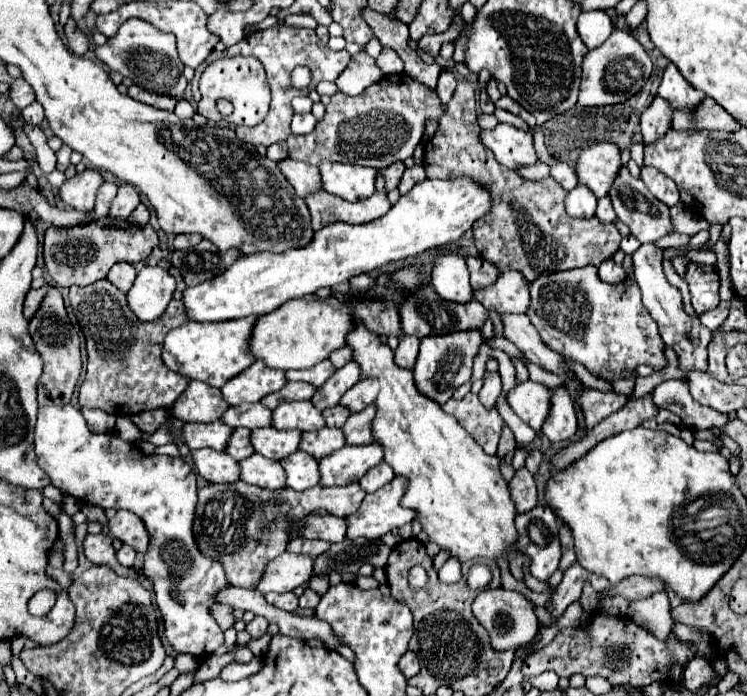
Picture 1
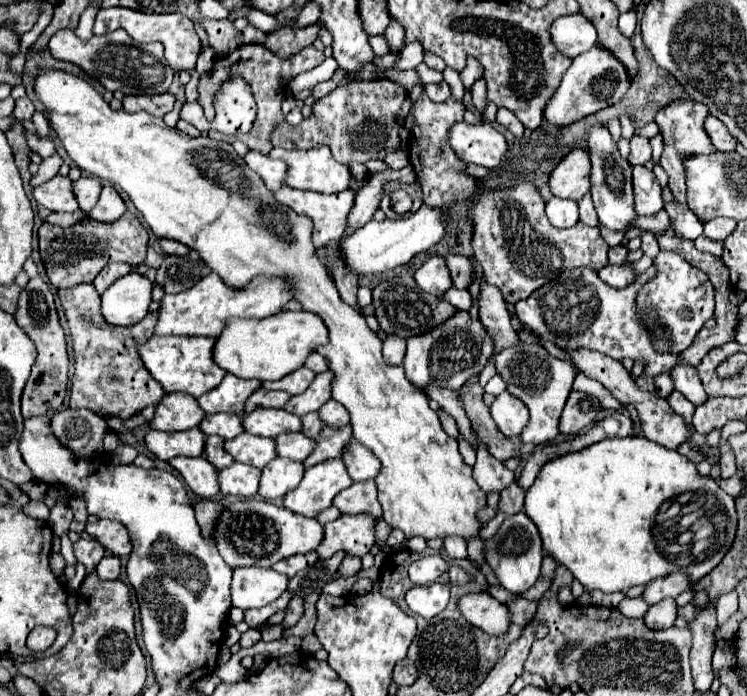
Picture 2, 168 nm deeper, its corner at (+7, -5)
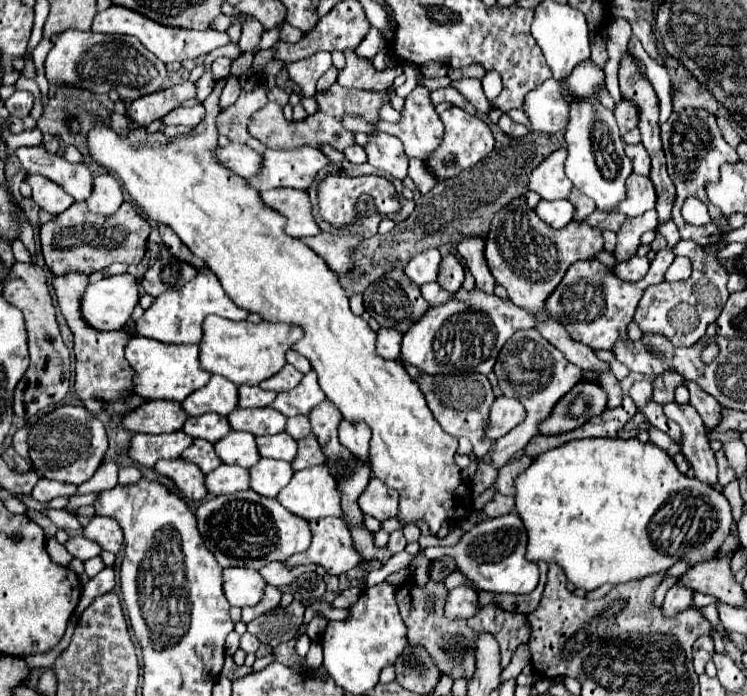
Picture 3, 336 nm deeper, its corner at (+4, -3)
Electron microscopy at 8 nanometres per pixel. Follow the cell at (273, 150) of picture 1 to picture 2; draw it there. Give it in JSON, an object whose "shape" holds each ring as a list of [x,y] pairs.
{"shape":[[[328,146],[310,150],[272,148],[270,158],[278,158],[288,164],[290,172],[286,184],[290,188],[312,190],[322,194],[338,194],[350,188],[352,174],[348,166],[334,162]]]}

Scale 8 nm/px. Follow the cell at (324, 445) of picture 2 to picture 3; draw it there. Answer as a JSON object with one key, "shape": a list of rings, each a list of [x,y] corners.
{"shape":[[[309,434],[307,438],[301,438],[297,440],[297,456],[295,460],[291,462],[291,468],[297,472],[297,470],[303,470],[303,468],[311,468],[311,466],[317,466],[317,464],[325,464],[325,456],[321,454],[321,450],[317,448],[317,442],[313,438],[313,434]]]}

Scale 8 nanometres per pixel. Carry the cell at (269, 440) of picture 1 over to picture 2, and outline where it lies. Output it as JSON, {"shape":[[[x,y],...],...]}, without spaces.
{"shape":[[[242,432],[234,440],[228,440],[226,450],[234,456],[236,462],[254,464],[256,468],[264,468],[270,460],[274,460],[278,456],[276,454],[276,440],[254,436],[248,432]]]}

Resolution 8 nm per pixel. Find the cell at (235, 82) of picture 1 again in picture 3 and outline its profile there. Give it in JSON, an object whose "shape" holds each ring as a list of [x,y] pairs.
{"shape":[[[195,104],[195,106],[191,106],[191,108],[181,106],[181,108],[173,110],[173,112],[169,112],[167,116],[161,118],[161,122],[163,122],[165,126],[183,124],[183,126],[193,128],[193,126],[197,126],[197,124],[203,120],[203,116],[205,116],[205,108],[203,108],[201,104]]]}

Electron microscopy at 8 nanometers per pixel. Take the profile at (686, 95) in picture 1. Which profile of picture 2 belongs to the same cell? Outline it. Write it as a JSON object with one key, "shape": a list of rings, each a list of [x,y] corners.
{"shape":[[[680,98],[680,100],[672,100],[664,108],[660,108],[654,118],[664,136],[664,152],[660,158],[660,166],[666,170],[666,174],[670,178],[670,190],[678,202],[686,200],[686,174],[682,168],[682,156],[684,154],[710,154],[716,150],[702,126],[706,116],[708,116],[706,104],[690,100],[690,98]]]}

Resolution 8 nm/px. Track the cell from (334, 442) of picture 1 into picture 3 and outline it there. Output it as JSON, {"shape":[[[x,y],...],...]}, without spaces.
{"shape":[[[285,432],[275,434],[275,436],[259,436],[257,450],[261,458],[275,458],[275,460],[291,462],[297,452],[297,442],[289,438],[289,434]]]}

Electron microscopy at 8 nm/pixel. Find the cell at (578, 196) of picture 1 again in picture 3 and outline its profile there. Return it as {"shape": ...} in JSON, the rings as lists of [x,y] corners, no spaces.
{"shape":[[[539,200],[535,212],[551,228],[565,228],[573,220],[573,204],[569,200]]]}

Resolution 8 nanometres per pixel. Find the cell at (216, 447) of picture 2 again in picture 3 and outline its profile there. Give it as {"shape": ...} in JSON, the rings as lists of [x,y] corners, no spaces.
{"shape":[[[193,440],[193,444],[187,450],[183,450],[181,458],[197,464],[203,474],[215,470],[221,464],[221,460],[217,458],[217,454],[213,450],[213,444],[205,442],[205,440]]]}

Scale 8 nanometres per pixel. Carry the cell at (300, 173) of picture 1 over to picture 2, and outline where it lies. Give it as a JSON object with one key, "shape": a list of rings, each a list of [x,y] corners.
{"shape":[[[250,150],[246,156],[244,156],[248,168],[252,168],[258,176],[262,176],[262,180],[266,182],[266,186],[272,190],[272,192],[278,192],[286,180],[286,174],[288,174],[288,166],[282,162],[282,160],[270,160],[268,156],[260,154],[260,152],[254,152]]]}

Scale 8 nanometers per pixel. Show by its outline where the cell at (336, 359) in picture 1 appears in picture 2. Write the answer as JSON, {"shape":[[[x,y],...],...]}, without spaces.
{"shape":[[[312,352],[310,360],[306,360],[304,366],[308,366],[314,372],[326,372],[328,370],[328,360],[326,360],[326,356],[322,356],[318,352]]]}

